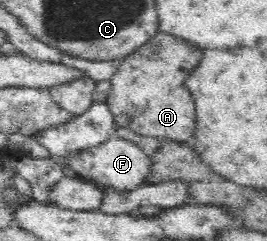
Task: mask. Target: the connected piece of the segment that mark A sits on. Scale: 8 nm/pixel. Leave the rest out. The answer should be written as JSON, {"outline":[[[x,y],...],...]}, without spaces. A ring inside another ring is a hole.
{"outline":[[[154,35],[130,55],[110,77],[111,89],[107,101],[114,125],[128,128],[144,137],[156,137],[163,141],[172,140],[181,144],[192,143],[194,135],[194,101],[186,95],[184,81],[198,67],[202,53],[182,39],[170,35]]]}

